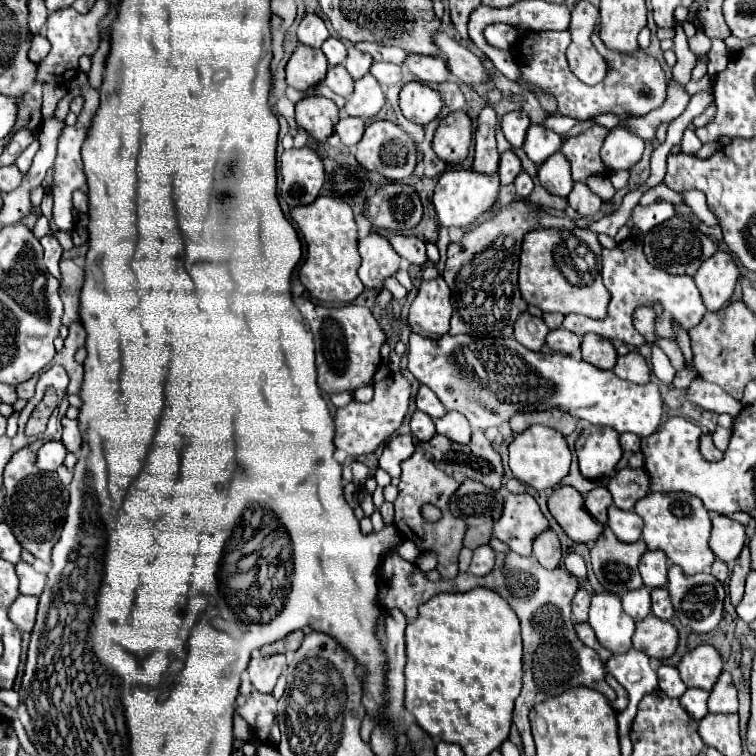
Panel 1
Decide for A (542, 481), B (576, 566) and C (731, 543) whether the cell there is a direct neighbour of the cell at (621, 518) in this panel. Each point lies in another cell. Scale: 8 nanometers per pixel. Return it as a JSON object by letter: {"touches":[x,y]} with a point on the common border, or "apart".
{"A":"apart","B":"apart","C":"apart"}

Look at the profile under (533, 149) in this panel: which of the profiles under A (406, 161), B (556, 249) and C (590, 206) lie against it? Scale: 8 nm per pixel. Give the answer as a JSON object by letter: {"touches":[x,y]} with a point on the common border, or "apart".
{"A":"apart","B":"apart","C":"apart"}

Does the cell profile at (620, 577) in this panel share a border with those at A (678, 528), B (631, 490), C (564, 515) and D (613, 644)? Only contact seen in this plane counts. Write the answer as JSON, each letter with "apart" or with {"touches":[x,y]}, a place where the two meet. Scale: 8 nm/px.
{"A":{"touches":[644,542]},"B":"apart","C":{"touches":[598,536]},"D":{"touches":[613,593]}}

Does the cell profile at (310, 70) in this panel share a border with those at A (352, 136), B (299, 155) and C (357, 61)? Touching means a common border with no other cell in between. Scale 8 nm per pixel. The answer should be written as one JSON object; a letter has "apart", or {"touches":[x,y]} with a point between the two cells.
{"A":"apart","B":"apart","C":"apart"}

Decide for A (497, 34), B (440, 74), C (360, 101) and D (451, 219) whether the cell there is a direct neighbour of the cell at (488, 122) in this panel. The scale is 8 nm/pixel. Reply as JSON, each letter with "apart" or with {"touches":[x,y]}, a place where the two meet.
{"A":"apart","B":"apart","C":"apart","D":{"touches":[483,172]}}

